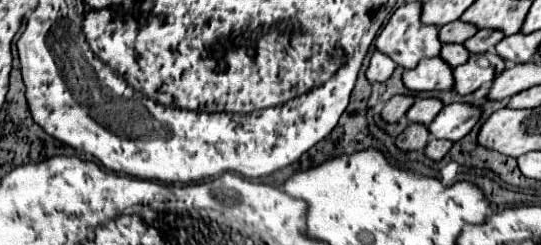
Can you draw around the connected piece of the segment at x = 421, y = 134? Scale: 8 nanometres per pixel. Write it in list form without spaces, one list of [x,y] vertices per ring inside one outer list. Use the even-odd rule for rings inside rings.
[[[409,123],[401,135],[397,135],[395,143],[399,149],[411,151],[411,149],[425,149],[429,141],[429,129],[423,123]]]

